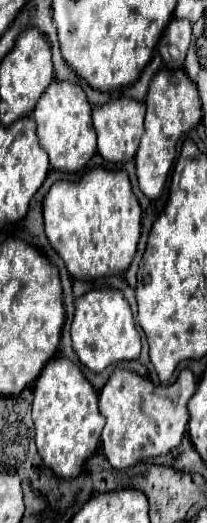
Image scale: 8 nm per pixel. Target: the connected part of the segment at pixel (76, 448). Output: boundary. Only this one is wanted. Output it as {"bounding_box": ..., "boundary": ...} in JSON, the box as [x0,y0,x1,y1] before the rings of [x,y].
{"bounding_box":[32,358,104,476],"boundary":[[[52,358],[32,384],[32,392],[32,420],[36,428],[38,454],[56,476],[78,476],[82,464],[98,450],[100,432],[104,428],[104,416],[98,408],[96,390],[68,358]]]}

